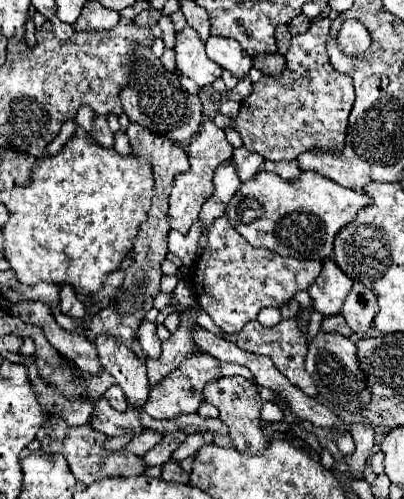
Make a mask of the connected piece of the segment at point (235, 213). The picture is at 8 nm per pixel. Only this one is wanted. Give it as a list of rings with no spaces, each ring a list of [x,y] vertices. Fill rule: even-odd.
[[[262,171],[254,175],[252,179],[244,181],[242,187],[236,191],[236,195],[230,199],[226,205],[226,217],[230,225],[252,245],[252,247],[262,247],[268,251],[274,251],[282,257],[294,257],[294,259],[314,259],[314,261],[324,261],[326,257],[332,257],[332,243],[344,225],[354,221],[356,213],[370,205],[370,197],[366,197],[362,191],[346,189],[338,185],[336,181],[330,181],[314,171],[304,171],[298,181],[284,181],[276,173]]]

